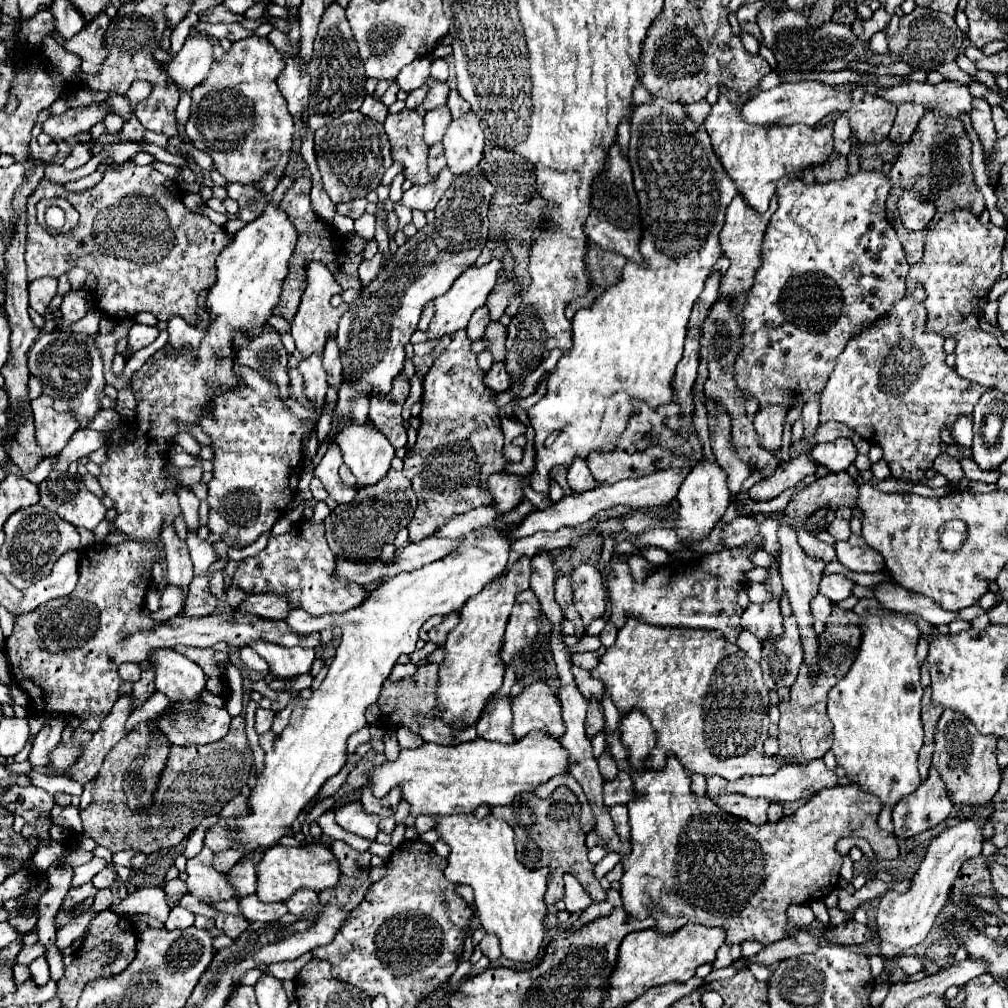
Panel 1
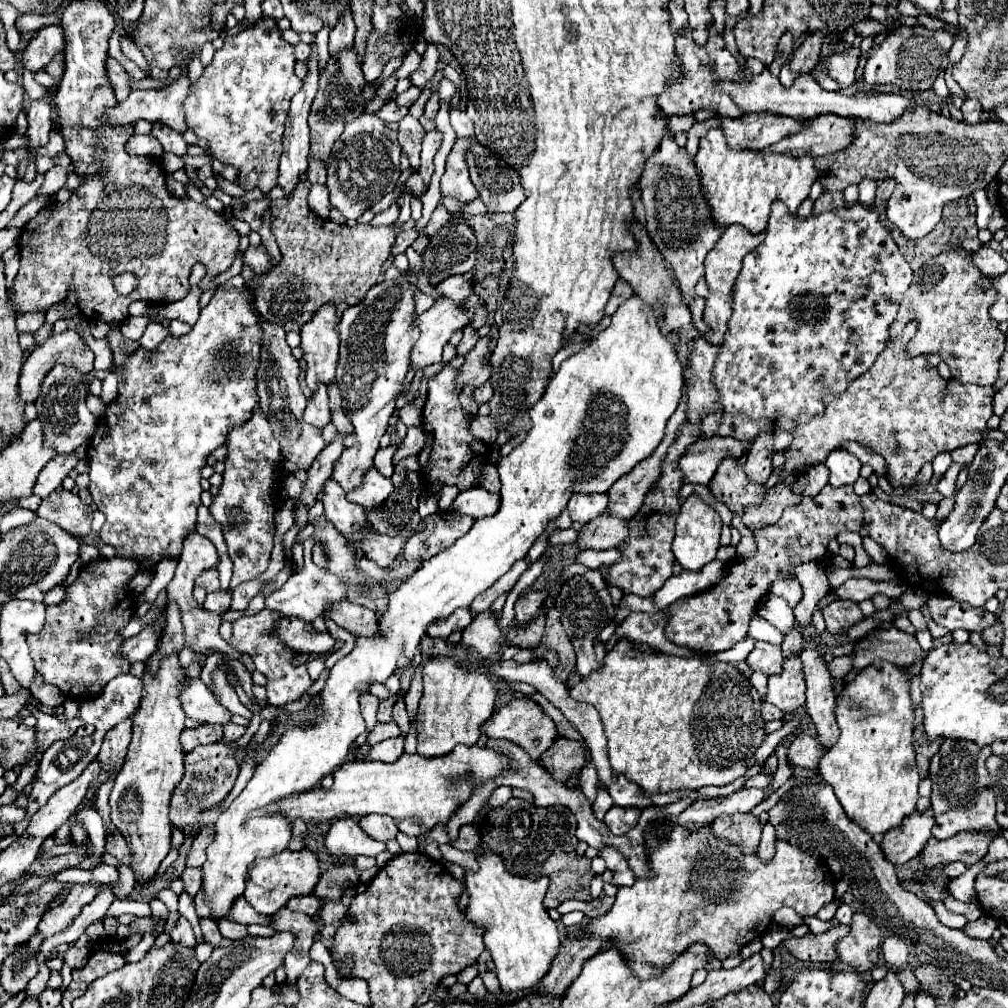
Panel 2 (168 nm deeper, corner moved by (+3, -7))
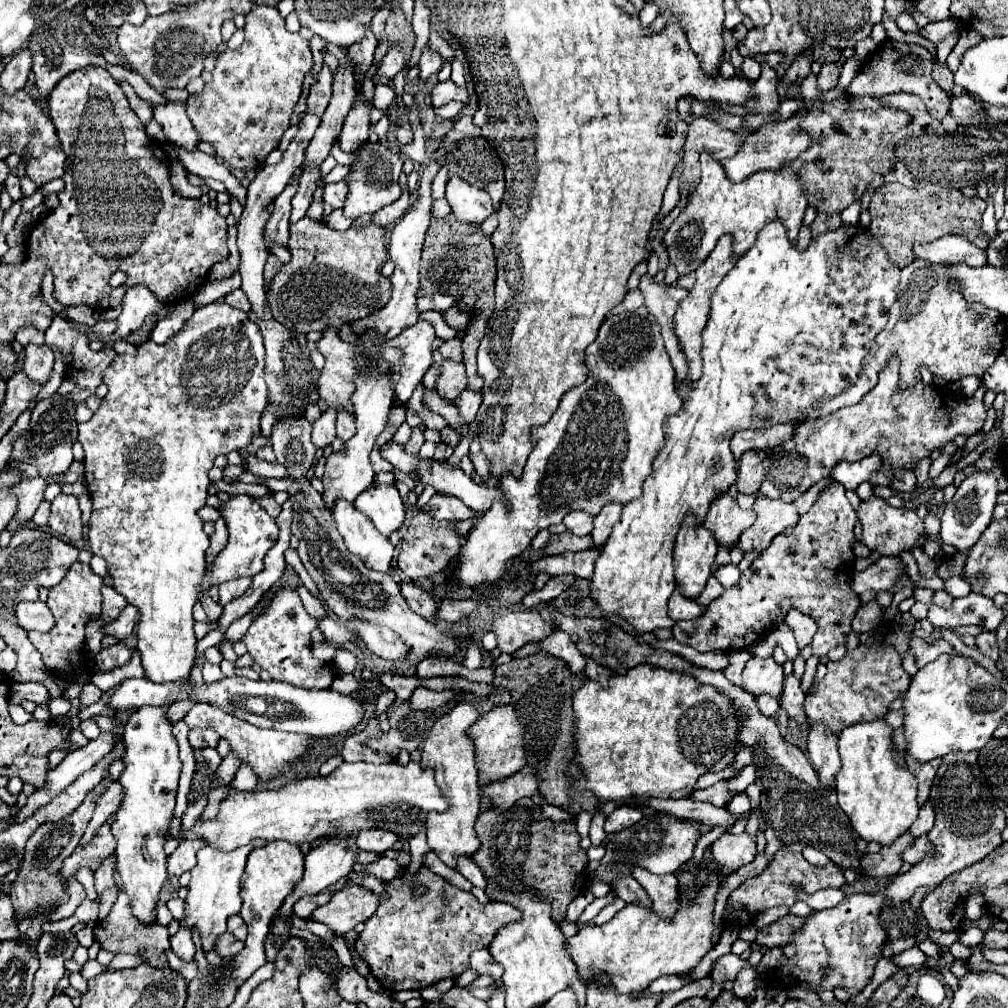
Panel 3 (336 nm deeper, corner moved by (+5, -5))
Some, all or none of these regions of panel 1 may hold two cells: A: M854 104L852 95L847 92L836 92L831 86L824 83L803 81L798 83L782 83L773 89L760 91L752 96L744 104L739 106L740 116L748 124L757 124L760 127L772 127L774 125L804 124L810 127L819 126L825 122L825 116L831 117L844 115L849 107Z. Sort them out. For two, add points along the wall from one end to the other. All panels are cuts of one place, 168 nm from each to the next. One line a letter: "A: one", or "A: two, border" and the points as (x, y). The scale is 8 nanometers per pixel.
A: one

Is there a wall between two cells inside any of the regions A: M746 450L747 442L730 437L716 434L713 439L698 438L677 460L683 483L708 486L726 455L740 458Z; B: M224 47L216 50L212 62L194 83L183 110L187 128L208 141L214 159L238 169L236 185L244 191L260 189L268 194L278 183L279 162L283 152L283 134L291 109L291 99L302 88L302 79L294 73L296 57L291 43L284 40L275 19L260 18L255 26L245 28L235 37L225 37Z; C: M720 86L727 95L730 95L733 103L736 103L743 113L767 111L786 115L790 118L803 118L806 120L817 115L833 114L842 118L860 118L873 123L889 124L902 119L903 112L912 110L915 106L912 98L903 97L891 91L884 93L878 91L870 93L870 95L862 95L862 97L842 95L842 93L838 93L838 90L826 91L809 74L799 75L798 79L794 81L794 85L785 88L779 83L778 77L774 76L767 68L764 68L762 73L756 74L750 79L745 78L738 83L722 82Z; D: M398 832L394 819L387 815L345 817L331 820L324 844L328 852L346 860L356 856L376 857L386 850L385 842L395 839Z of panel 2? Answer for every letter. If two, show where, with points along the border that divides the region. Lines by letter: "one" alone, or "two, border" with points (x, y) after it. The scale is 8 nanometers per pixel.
A: one
B: one
C: one
D: two, border (359, 818), (359, 826), (365, 832), (371, 837), (384, 842)

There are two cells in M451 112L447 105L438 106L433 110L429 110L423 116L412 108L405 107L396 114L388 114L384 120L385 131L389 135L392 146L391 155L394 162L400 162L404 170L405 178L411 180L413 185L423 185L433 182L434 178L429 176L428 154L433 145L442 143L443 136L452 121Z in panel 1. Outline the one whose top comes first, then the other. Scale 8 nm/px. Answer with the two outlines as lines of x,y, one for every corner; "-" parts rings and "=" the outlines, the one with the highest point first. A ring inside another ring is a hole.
447,105
438,106
424,115
424,141
426,147
442,143
443,136
452,121
451,112
=
409,107
396,114
388,114
384,120
392,146
392,158
403,165
402,172
413,185
434,181
427,170
430,149
424,141
424,125
424,117

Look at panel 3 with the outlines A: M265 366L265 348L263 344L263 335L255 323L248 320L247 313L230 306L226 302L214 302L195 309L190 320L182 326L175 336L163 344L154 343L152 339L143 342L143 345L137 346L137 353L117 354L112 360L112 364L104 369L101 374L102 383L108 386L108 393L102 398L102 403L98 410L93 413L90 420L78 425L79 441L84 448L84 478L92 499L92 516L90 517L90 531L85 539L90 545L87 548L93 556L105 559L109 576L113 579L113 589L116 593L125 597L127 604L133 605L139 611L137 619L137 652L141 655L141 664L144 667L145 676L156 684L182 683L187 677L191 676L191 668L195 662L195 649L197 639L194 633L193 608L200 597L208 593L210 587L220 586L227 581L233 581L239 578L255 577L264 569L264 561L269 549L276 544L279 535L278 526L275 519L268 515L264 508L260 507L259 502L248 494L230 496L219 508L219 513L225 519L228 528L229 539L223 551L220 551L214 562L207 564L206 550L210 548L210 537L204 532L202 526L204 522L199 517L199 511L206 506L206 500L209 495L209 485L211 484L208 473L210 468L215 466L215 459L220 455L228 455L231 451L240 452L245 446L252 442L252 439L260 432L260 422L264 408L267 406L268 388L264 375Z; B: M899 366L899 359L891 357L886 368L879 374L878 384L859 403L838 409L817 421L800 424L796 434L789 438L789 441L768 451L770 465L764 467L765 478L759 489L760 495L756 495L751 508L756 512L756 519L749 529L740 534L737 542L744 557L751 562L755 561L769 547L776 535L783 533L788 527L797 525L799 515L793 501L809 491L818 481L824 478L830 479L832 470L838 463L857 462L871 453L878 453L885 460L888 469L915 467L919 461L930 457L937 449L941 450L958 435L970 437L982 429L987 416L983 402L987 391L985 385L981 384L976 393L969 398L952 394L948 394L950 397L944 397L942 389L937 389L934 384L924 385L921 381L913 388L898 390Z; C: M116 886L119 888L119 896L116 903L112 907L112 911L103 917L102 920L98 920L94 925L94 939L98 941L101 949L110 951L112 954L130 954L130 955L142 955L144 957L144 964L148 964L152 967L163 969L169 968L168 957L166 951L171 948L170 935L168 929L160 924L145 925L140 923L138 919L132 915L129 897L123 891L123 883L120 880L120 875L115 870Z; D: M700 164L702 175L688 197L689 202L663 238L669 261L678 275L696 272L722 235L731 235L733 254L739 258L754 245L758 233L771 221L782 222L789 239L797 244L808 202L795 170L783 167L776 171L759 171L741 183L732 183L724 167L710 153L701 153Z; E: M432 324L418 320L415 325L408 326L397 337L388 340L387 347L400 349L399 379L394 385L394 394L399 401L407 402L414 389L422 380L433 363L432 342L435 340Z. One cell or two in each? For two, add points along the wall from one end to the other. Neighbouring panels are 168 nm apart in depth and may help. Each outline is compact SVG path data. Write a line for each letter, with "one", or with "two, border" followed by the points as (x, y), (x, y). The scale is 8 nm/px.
A: two, border (207, 564), (199, 583), (198, 594), (200, 596)
B: two, border (760, 494), (776, 498), (792, 503)
C: one
D: one
E: one

